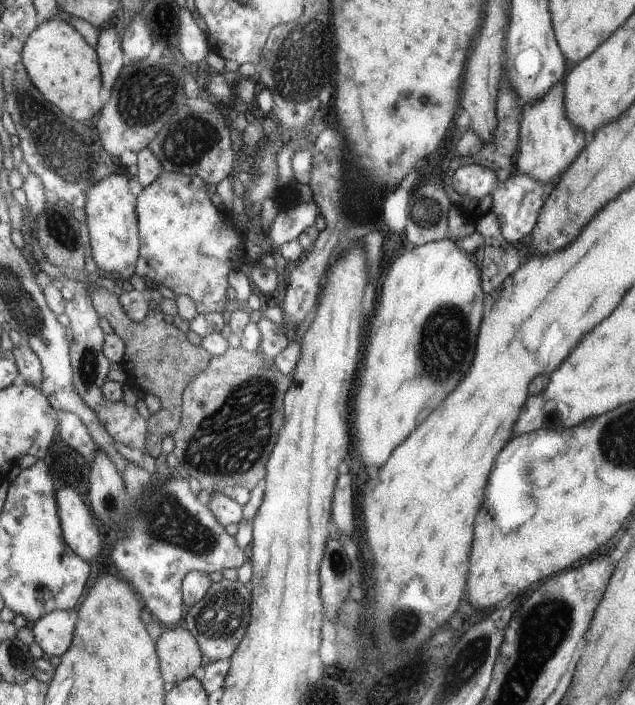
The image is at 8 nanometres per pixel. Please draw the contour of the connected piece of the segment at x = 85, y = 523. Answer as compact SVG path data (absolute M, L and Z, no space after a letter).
M62 486L56 494L59 499L59 517L63 522L64 538L80 558L92 562L100 554L102 538L90 508L72 488Z

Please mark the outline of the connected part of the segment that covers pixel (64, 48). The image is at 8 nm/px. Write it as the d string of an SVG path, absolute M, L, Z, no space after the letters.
M59 16L40 22L30 33L22 49L22 64L42 96L56 105L65 115L84 123L100 112L100 70L94 48Z

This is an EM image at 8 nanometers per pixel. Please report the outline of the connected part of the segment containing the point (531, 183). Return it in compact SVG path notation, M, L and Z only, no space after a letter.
M516 172L512 173L506 181L500 183L496 190L492 192L491 212L498 218L499 230L508 243L515 244L533 232L542 206L554 191L556 185L557 179L547 184L541 184L530 176Z

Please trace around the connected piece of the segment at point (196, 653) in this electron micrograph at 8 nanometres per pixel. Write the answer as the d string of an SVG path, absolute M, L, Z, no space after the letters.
M182 626L164 627L164 632L156 640L159 647L159 661L162 663L164 682L170 686L186 680L194 674L205 659L195 635Z

